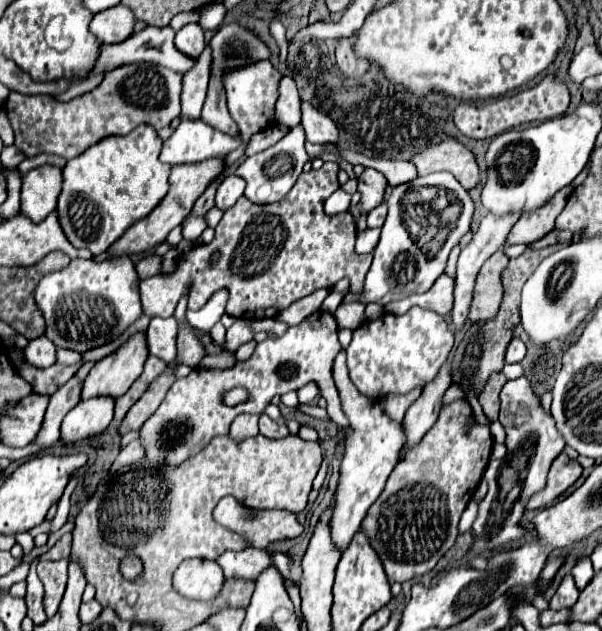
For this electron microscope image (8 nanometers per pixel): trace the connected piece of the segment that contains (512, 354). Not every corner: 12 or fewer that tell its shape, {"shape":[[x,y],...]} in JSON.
{"shape":[[513,337],[505,361],[519,363],[525,357],[525,343]]}

